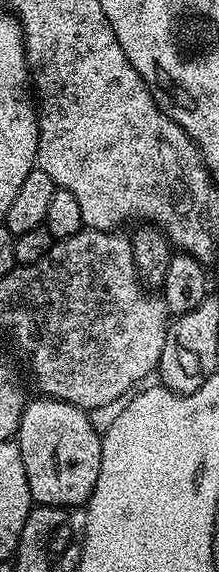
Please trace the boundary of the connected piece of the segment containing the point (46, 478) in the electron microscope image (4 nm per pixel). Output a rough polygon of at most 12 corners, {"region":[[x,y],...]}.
{"region":[[28,399],[17,443],[32,501],[86,505],[100,433],[64,400]]}

